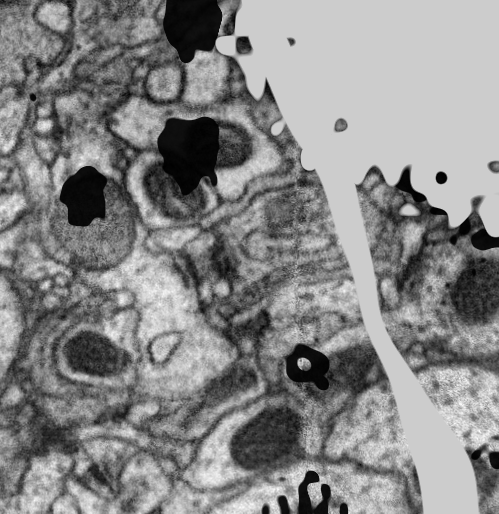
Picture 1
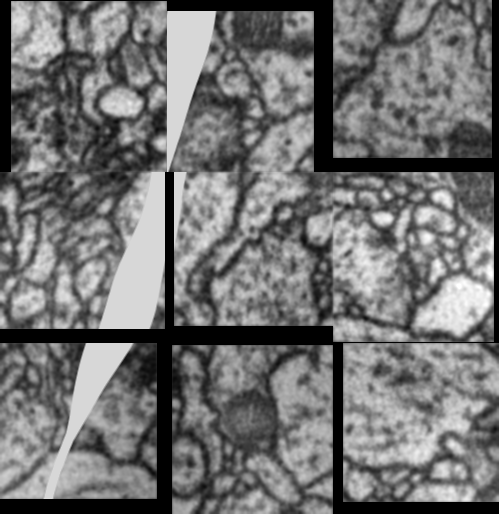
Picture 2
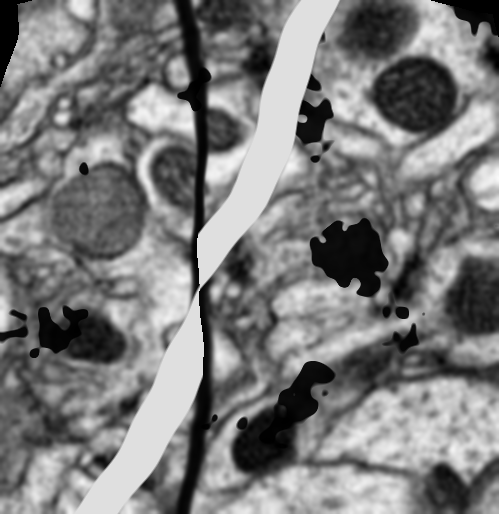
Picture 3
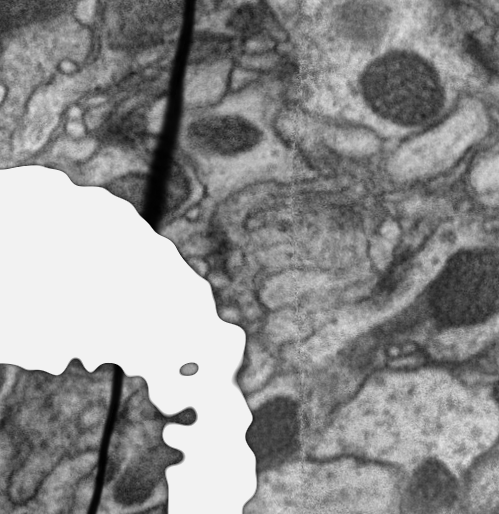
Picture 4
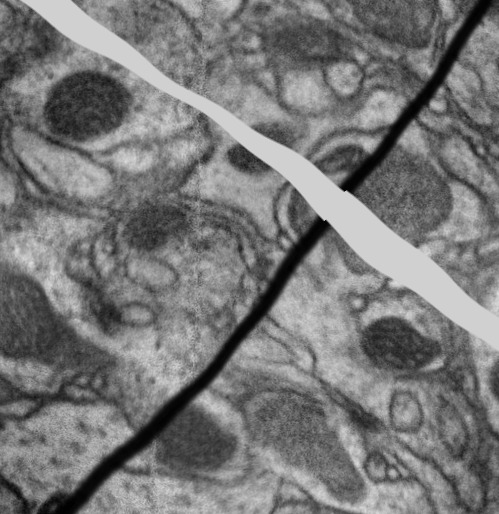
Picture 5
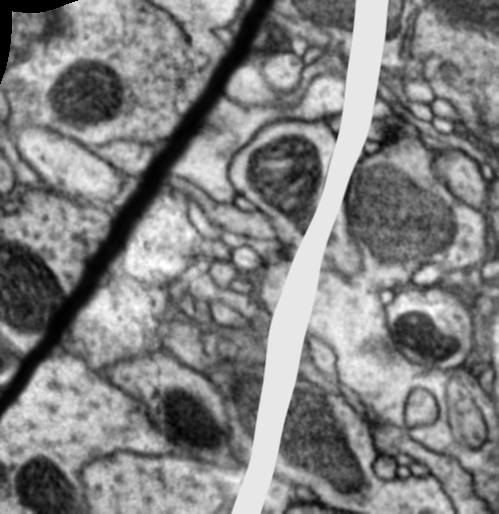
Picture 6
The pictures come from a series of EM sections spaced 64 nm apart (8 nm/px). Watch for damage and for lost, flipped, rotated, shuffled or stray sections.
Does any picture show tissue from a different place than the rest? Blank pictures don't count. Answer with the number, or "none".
2

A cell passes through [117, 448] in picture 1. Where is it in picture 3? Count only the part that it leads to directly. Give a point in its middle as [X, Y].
[110, 445]

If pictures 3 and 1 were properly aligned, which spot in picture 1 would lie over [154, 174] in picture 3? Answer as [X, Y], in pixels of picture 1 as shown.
[145, 185]

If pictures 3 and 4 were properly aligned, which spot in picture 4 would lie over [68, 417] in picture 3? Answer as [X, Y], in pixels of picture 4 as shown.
[86, 427]

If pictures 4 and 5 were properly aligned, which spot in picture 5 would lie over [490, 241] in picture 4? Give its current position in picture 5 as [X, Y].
[0, 266]

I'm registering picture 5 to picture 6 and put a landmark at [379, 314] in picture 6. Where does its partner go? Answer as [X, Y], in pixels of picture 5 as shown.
[352, 319]

